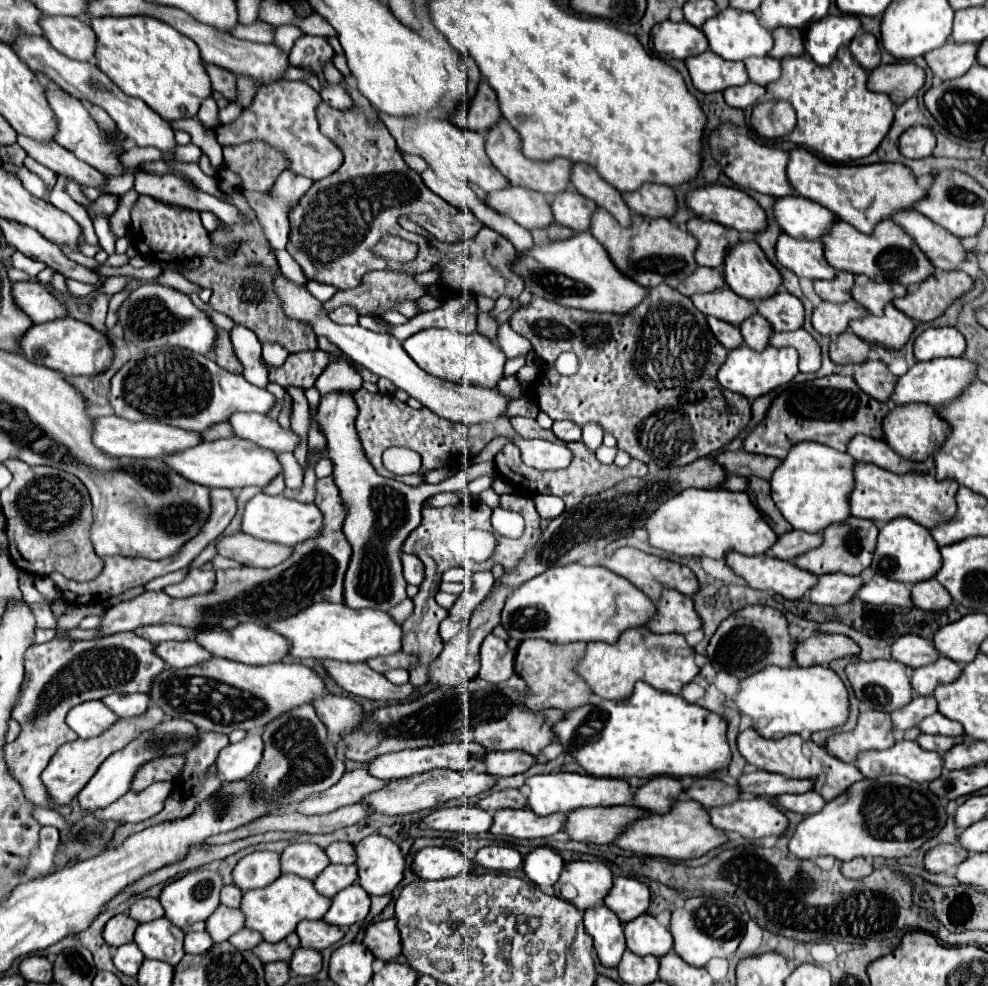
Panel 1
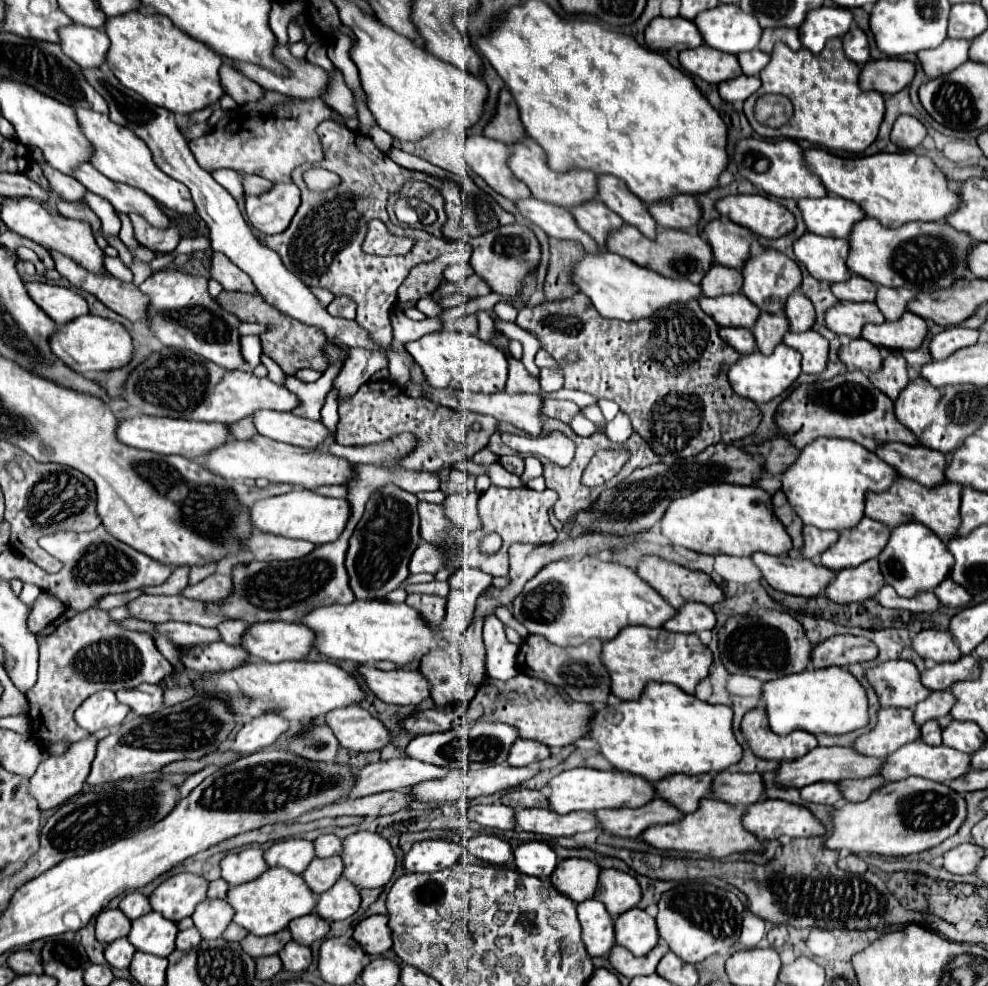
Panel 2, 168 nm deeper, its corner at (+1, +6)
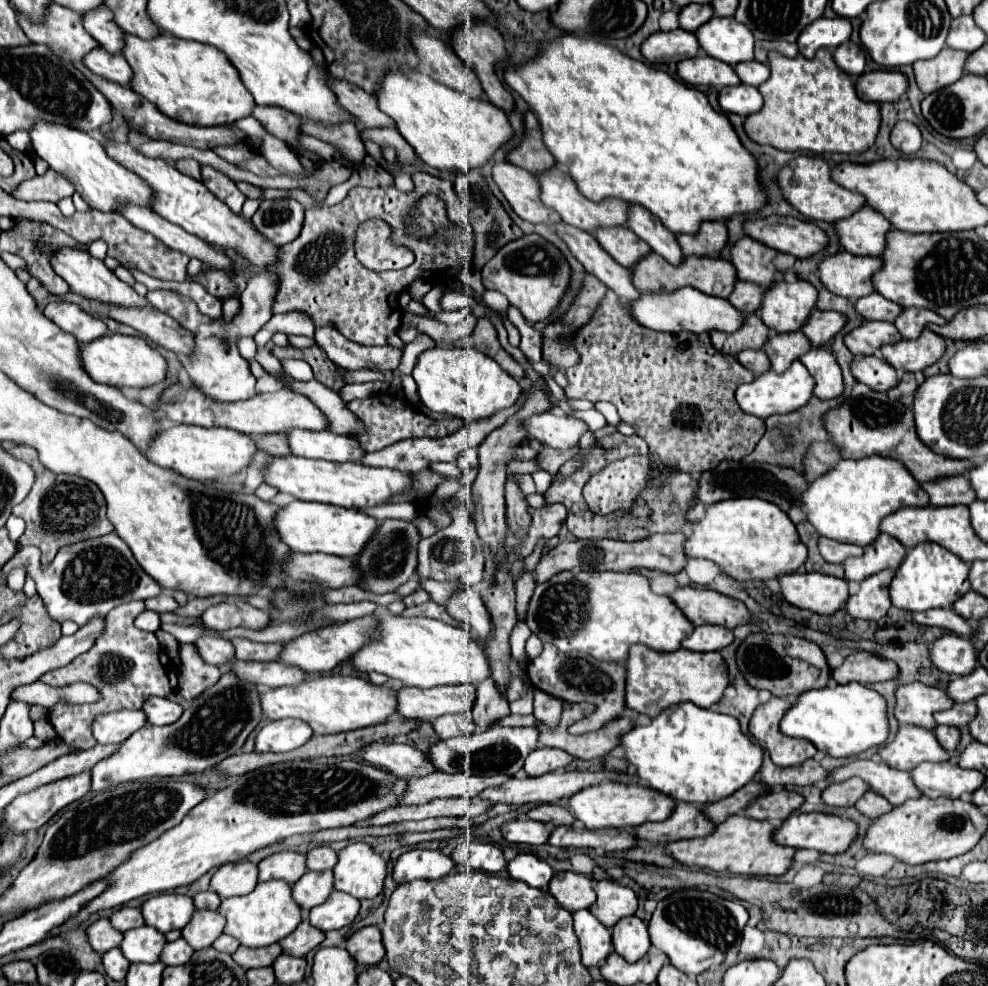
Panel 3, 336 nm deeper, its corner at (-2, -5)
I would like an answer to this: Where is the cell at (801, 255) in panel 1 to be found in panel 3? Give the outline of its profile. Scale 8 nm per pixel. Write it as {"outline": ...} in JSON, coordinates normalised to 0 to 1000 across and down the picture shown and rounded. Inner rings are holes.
{"outline":[[[848,255],[846,259],[838,259],[830,265],[828,279],[840,297],[866,305],[885,295],[881,281],[891,273],[891,269],[893,265],[889,261]]]}

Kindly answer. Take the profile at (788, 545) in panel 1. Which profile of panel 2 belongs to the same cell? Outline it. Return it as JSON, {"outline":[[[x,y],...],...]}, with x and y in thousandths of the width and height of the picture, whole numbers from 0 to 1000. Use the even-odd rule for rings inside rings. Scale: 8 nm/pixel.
{"outline":[[[815,533],[813,535],[813,548],[815,548],[815,554],[811,558],[813,564],[825,568],[839,554],[843,554],[849,548],[849,540],[845,540],[845,538],[831,538],[831,535],[825,535],[825,533]]]}

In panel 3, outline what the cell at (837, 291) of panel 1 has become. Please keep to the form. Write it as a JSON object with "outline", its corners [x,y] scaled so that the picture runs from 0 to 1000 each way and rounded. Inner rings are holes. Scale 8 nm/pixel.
{"outline":[[[887,295],[864,305],[864,313],[874,324],[893,324],[893,326],[905,326],[907,319],[913,315],[911,309],[899,305],[897,301],[893,301]]]}

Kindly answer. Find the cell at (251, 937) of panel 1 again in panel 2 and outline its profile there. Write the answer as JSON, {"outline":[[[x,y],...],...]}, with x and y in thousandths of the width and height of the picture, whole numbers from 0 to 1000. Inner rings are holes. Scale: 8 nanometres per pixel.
{"outline":[[[234,935],[234,937],[230,939],[230,943],[226,945],[226,951],[228,951],[228,953],[234,953],[234,955],[244,955],[250,947],[252,947],[250,943],[246,943],[244,939],[238,939],[238,937]]]}

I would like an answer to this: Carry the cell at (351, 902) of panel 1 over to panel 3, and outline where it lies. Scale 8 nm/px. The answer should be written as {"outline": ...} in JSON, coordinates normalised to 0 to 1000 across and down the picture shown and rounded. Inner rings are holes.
{"outline":[[[336,904],[330,916],[314,922],[314,938],[322,940],[324,944],[336,944],[336,942],[346,942],[354,938],[364,922],[364,914],[346,906],[346,904]]]}

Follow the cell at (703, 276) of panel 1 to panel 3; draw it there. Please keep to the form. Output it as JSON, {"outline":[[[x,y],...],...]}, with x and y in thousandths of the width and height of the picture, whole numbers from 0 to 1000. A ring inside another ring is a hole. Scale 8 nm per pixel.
{"outline":[[[745,285],[741,299],[737,301],[739,307],[745,309],[747,315],[751,317],[761,317],[769,313],[771,307],[771,291],[757,287],[757,285]]]}

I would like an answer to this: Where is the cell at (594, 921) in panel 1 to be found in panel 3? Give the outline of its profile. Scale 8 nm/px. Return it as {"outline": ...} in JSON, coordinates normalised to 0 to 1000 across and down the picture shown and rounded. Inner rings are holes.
{"outline":[[[595,922],[581,926],[581,944],[587,952],[591,981],[607,981],[619,967],[619,946]]]}

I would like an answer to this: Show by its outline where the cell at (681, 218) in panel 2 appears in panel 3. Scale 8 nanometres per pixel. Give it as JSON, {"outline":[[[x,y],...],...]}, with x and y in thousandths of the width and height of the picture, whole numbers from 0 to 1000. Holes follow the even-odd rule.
{"outline":[[[713,224],[706,236],[686,236],[684,238],[692,257],[698,259],[727,259],[735,248],[737,234],[731,224]]]}

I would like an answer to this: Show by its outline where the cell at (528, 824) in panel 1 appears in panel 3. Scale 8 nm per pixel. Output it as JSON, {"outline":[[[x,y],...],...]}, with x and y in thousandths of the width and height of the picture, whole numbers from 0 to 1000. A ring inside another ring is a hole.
{"outline":[[[585,835],[561,839],[555,857],[561,859],[585,859],[585,861],[611,861],[611,863],[632,863],[644,857],[644,849],[638,841],[593,841]]]}

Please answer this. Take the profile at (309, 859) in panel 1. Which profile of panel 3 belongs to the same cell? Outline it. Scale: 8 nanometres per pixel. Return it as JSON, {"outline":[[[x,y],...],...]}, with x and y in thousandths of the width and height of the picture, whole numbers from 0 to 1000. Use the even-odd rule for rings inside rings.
{"outline":[[[283,863],[267,873],[261,875],[261,891],[273,894],[273,891],[287,891],[289,896],[298,898],[312,881],[310,881],[310,867],[298,865],[298,863]]]}

